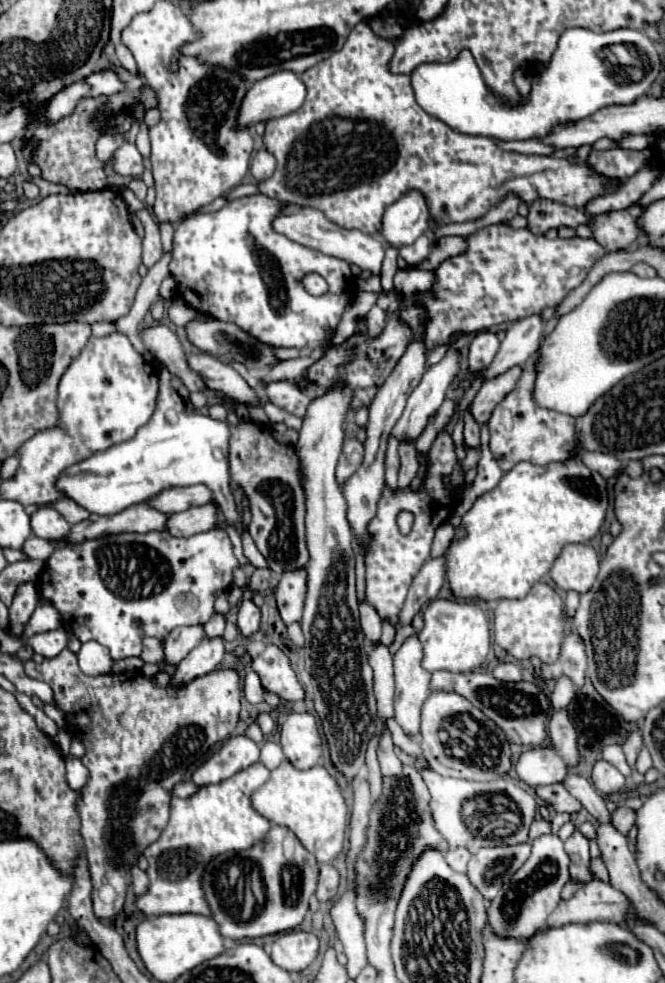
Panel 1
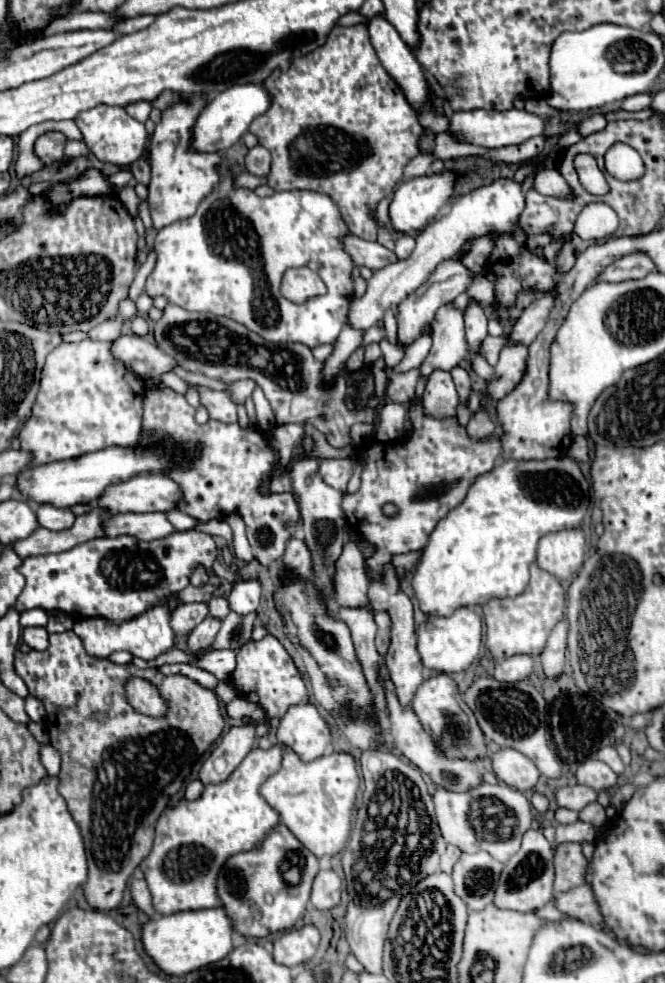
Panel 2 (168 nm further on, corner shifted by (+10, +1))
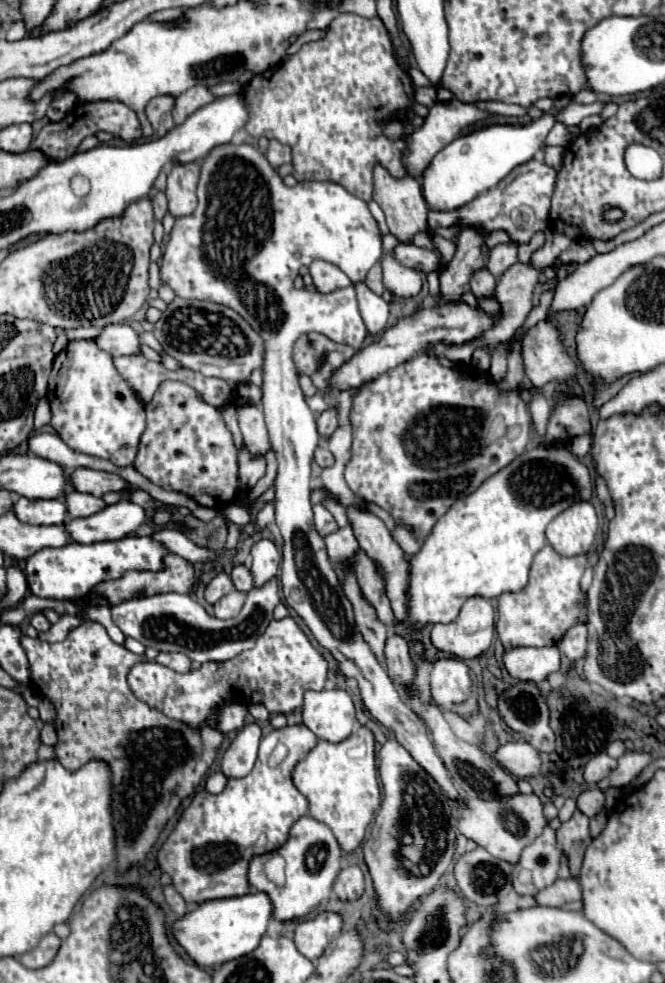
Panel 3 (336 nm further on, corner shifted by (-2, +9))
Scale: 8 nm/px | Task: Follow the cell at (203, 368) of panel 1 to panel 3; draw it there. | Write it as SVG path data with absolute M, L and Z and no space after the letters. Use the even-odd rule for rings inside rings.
M108 324L94 338L96 346L112 356L140 354L140 336L128 324Z

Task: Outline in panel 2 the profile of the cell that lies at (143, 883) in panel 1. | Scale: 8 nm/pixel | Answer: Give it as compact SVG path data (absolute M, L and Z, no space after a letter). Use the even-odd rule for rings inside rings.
M132 880L130 884L130 892L132 892L132 898L134 898L134 904L146 912L148 916L154 916L154 908L152 908L152 896L150 896L150 890L146 886L146 880Z

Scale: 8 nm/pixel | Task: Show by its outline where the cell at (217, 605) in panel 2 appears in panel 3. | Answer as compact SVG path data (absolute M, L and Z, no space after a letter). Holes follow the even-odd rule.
M236 564L230 574L232 574L232 582L234 582L234 586L236 586L238 590L244 590L244 592L252 590L252 586L254 586L252 572L250 572L244 564Z

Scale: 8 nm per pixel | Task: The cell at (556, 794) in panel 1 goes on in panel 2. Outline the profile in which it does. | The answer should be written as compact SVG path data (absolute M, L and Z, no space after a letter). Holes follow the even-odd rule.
M562 786L562 788L556 788L554 792L554 798L556 798L556 804L560 808L568 808L568 810L582 810L586 804L594 802L596 800L596 792L594 790L588 790L588 786Z

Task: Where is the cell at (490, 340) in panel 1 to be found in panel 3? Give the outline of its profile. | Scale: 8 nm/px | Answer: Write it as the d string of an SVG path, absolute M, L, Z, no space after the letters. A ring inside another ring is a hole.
M480 268L480 270L472 272L472 276L470 276L470 290L472 290L472 294L476 298L492 296L494 294L494 286L496 286L496 280L488 272L488 268Z

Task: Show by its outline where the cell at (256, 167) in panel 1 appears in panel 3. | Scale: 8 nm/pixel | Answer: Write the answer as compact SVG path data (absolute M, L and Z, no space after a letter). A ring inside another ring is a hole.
M270 140L270 146L268 146L268 152L266 152L266 158L268 162L278 168L286 162L292 162L292 154L290 154L290 146L278 142L278 140Z

